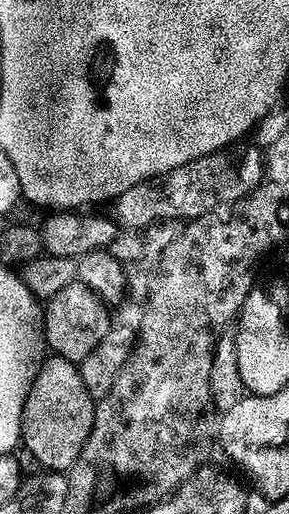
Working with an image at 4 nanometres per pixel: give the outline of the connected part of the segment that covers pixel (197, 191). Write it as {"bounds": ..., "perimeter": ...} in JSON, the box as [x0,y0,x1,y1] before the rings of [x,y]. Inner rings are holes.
{"bounds":[110,145,265,233],"perimeter":[[[243,145],[222,147],[205,157],[197,157],[197,161],[177,165],[177,169],[169,169],[169,173],[137,181],[137,185],[125,189],[125,193],[121,193],[110,204],[110,218],[120,228],[139,233],[142,227],[151,227],[162,219],[190,221],[217,209],[223,203],[240,199],[264,182],[265,172],[260,148],[258,151],[255,147],[239,146]]]}

